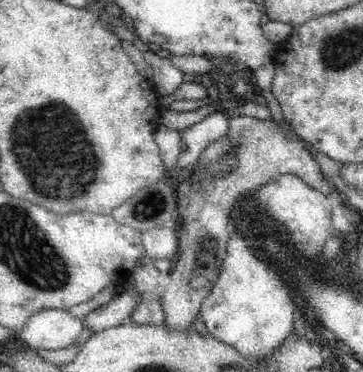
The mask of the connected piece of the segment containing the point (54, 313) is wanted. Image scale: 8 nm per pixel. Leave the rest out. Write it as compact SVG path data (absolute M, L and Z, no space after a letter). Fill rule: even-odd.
M45 309L30 316L19 333L33 349L62 350L72 346L82 330L82 321L68 310Z

